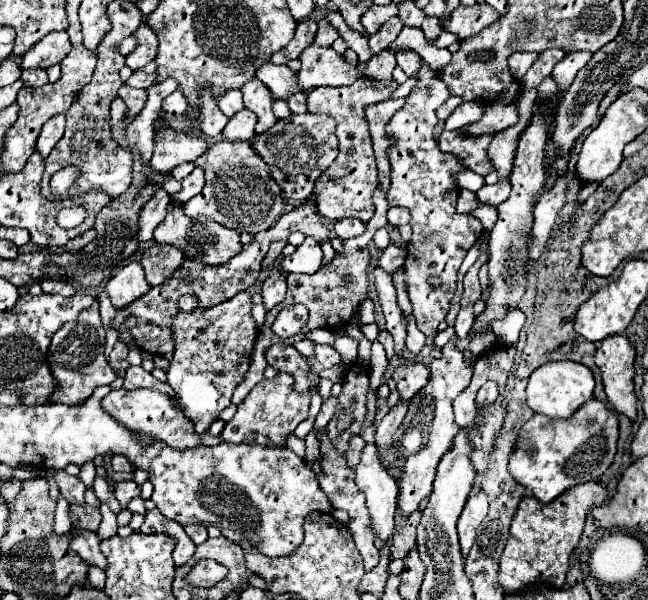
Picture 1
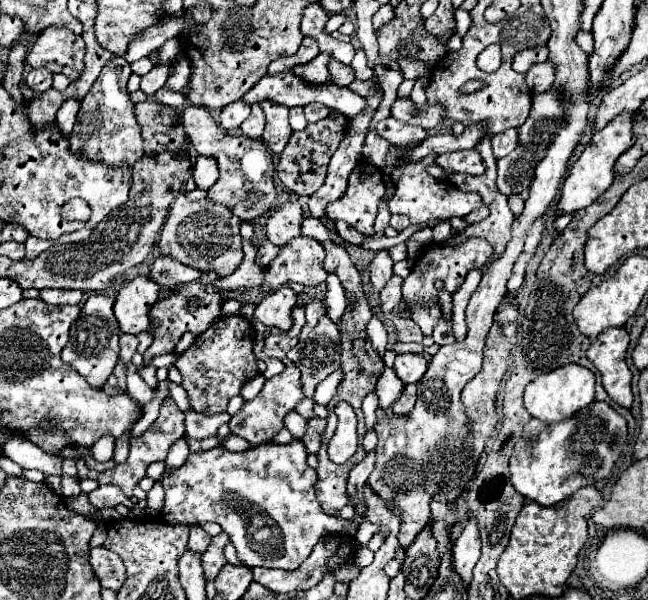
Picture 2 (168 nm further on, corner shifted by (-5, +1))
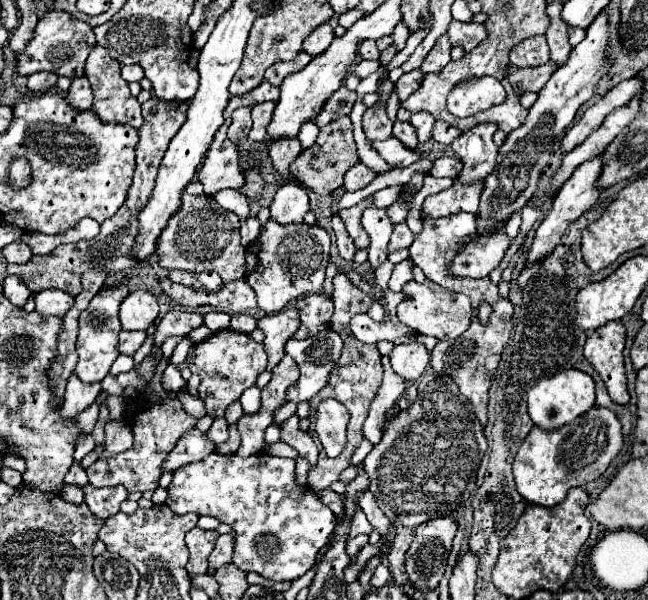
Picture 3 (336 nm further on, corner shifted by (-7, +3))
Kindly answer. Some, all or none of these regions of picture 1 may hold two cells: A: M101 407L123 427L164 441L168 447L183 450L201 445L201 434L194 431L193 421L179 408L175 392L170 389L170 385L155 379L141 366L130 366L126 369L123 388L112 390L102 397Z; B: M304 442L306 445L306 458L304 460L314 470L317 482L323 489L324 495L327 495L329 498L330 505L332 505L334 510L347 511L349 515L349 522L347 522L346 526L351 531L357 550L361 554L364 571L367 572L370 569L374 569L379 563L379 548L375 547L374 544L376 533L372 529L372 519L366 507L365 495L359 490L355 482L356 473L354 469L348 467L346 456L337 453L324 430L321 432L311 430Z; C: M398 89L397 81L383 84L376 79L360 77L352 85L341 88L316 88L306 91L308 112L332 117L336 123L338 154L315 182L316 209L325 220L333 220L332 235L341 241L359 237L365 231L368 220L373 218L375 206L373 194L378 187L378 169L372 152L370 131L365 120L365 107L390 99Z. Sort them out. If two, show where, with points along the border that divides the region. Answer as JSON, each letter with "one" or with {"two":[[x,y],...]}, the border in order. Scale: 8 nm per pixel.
{"A":{"two":[[123,388],[154,388],[164,392],[178,408]]},"B":"one","C":{"two":[[333,221],[343,218],[358,218],[365,224]]}}

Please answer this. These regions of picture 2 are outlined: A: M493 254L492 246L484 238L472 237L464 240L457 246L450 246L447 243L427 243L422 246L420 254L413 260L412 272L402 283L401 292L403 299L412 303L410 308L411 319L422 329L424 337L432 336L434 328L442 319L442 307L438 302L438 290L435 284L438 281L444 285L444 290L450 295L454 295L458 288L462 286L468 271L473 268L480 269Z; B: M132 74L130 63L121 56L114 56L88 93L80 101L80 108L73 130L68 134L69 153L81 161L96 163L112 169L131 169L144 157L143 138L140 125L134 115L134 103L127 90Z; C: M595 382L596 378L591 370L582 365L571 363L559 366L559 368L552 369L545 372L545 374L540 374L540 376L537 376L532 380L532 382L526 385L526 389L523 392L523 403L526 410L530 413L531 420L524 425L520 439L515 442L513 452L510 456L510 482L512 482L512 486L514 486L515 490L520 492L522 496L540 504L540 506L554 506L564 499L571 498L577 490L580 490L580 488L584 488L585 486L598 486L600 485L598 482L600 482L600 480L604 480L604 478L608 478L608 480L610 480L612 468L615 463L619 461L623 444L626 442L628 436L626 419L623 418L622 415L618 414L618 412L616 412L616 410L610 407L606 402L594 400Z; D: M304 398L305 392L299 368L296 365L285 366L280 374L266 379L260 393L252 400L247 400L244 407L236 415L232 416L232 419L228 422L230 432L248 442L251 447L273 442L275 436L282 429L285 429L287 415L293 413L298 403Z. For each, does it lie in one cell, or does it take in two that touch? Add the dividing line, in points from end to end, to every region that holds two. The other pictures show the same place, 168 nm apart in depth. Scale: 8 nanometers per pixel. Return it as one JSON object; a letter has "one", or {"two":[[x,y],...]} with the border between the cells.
{"A":"one","B":"one","C":{"two":[[594,401],[573,415],[556,422],[546,423],[536,417],[531,417]]},"D":"one"}

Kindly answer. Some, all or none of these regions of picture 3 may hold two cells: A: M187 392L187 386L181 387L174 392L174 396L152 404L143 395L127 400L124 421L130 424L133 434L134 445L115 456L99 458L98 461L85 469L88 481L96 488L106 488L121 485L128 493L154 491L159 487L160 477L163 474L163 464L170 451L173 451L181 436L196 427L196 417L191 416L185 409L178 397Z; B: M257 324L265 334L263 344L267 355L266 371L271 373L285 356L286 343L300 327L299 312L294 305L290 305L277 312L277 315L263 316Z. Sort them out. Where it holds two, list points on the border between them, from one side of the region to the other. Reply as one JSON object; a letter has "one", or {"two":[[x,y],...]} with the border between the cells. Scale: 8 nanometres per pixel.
{"A":"one","B":"one"}

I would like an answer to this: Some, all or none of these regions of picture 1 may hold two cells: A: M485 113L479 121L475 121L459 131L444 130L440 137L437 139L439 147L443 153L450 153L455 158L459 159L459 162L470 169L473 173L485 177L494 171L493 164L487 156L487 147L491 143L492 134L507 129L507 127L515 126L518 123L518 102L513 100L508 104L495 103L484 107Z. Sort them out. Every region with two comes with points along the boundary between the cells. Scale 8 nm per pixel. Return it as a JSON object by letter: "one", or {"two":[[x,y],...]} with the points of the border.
{"A":{"two":[[457,132],[467,135],[491,134]]}}

